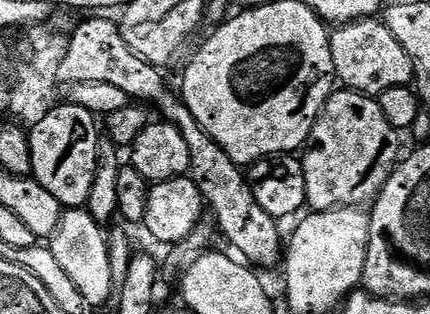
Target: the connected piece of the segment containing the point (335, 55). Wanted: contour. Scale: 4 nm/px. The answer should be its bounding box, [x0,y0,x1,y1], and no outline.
[330,19,413,99]

